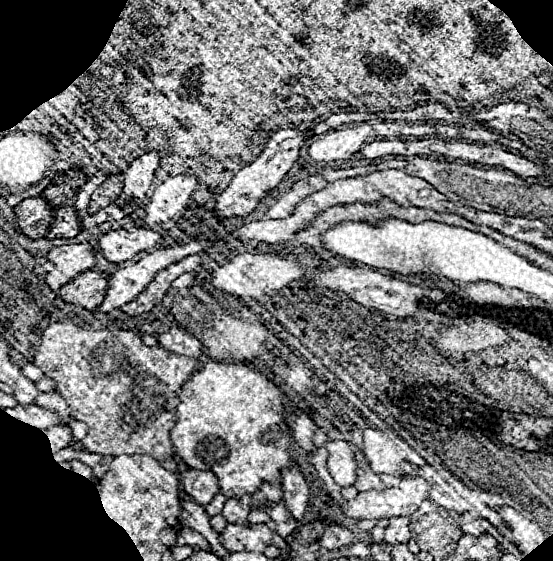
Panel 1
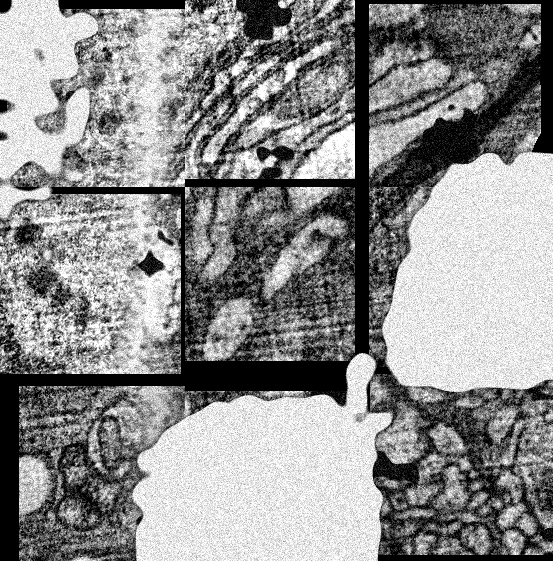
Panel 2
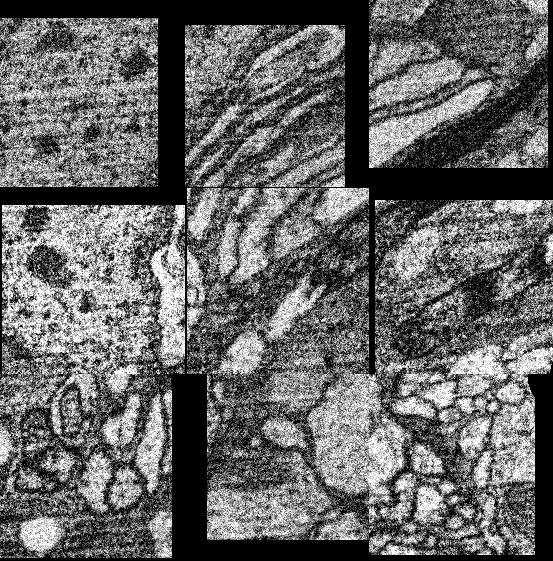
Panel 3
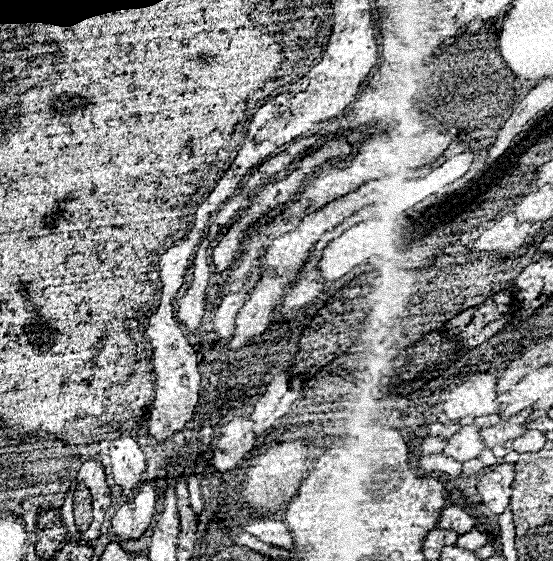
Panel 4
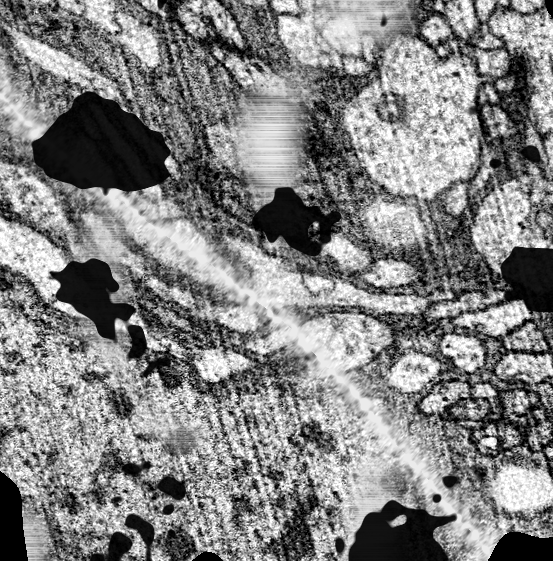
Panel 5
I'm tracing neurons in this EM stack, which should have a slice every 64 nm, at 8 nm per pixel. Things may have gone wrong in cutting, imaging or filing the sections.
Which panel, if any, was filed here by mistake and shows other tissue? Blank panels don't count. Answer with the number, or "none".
none

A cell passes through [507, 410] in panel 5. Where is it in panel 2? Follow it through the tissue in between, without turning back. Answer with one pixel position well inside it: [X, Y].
[103, 492]

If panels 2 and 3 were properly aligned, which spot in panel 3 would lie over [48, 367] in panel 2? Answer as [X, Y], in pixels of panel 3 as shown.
[51, 351]

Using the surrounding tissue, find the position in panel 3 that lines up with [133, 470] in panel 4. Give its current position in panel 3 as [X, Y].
[122, 385]

